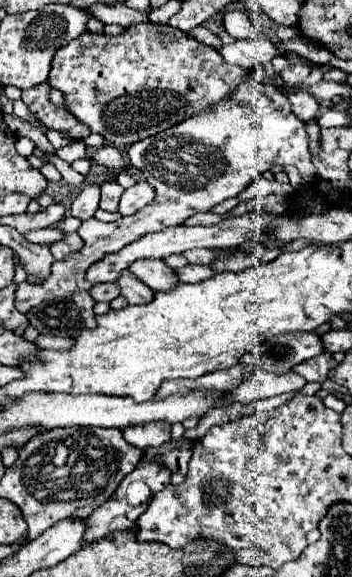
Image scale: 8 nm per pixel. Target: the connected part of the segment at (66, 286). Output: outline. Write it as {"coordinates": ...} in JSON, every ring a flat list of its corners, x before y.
{"coordinates":[[256,72,249,73,250,79,242,83,230,99,218,103,212,111,194,115,176,127,144,141,136,141,128,147,126,153,130,163,142,169,144,179,156,189,154,201,138,213,120,217,114,223,102,223,94,217,84,221,78,229,78,235,84,239,82,251,72,253,64,261,56,261,44,283,24,281,18,285,16,309,20,313,28,313,30,307,46,299,68,297,76,291,92,289,92,283,86,279,86,269,94,261,120,251,140,235,160,231,170,225,180,225,194,213,210,211,216,203,242,193,254,179,274,165,298,167,300,177,306,183,316,177,316,169,310,169,312,157,308,149,306,121,292,113,288,97,274,89,270,81]]}

